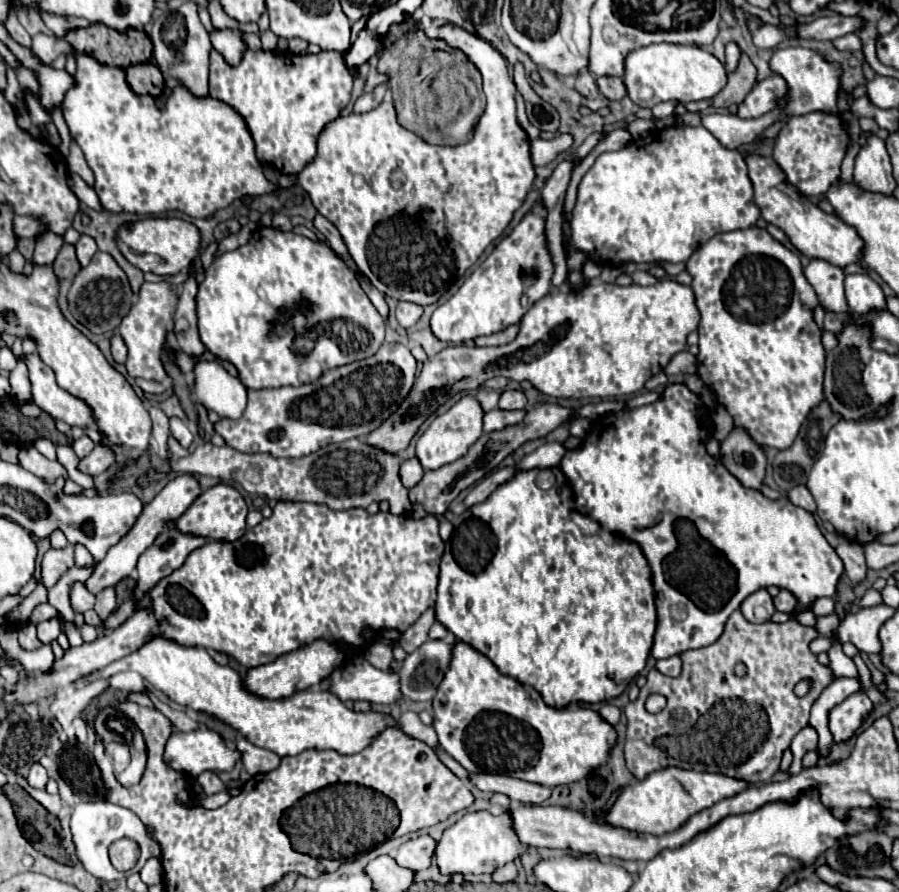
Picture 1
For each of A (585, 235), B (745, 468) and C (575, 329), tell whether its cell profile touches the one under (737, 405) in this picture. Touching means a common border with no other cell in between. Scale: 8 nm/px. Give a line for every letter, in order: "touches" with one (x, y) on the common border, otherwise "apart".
A: touches (717, 234)
B: touches (749, 434)
C: touches (695, 305)

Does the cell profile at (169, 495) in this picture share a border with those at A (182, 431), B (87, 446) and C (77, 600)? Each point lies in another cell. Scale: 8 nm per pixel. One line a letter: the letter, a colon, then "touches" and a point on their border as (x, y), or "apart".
A: apart
B: apart
C: touches (88, 589)

